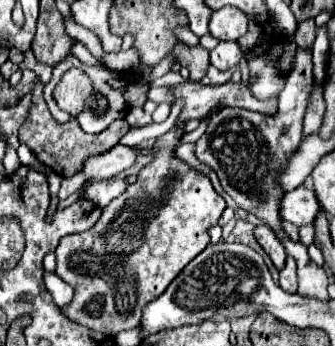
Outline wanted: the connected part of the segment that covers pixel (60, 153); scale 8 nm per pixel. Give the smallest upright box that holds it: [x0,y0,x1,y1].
[20,85,130,177]

